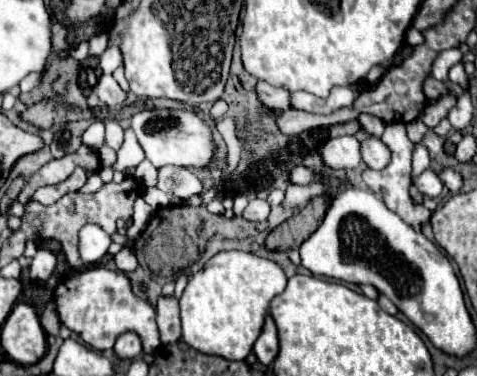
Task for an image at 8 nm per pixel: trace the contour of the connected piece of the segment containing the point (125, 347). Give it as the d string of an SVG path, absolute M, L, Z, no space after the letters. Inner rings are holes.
M122 333L118 339L116 339L116 345L114 345L114 351L120 359L132 359L136 357L140 351L142 351L142 341L138 339L136 333Z

